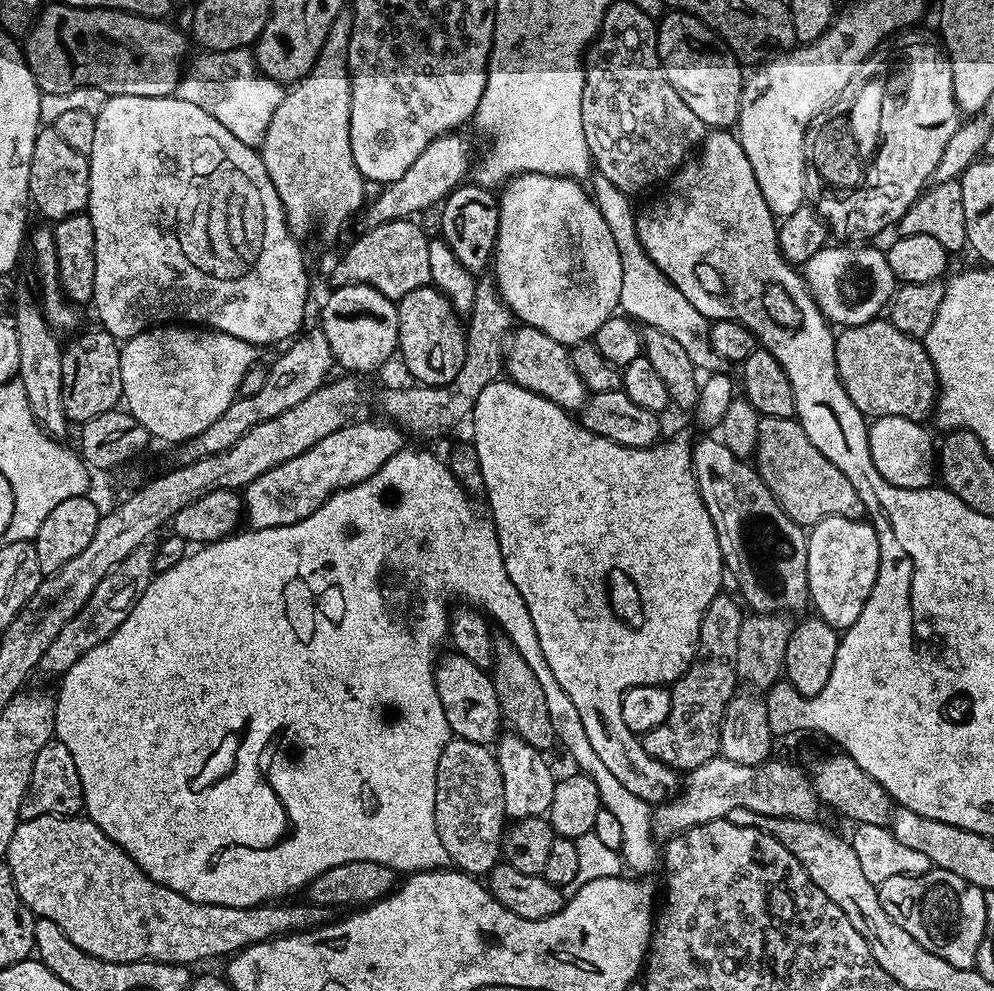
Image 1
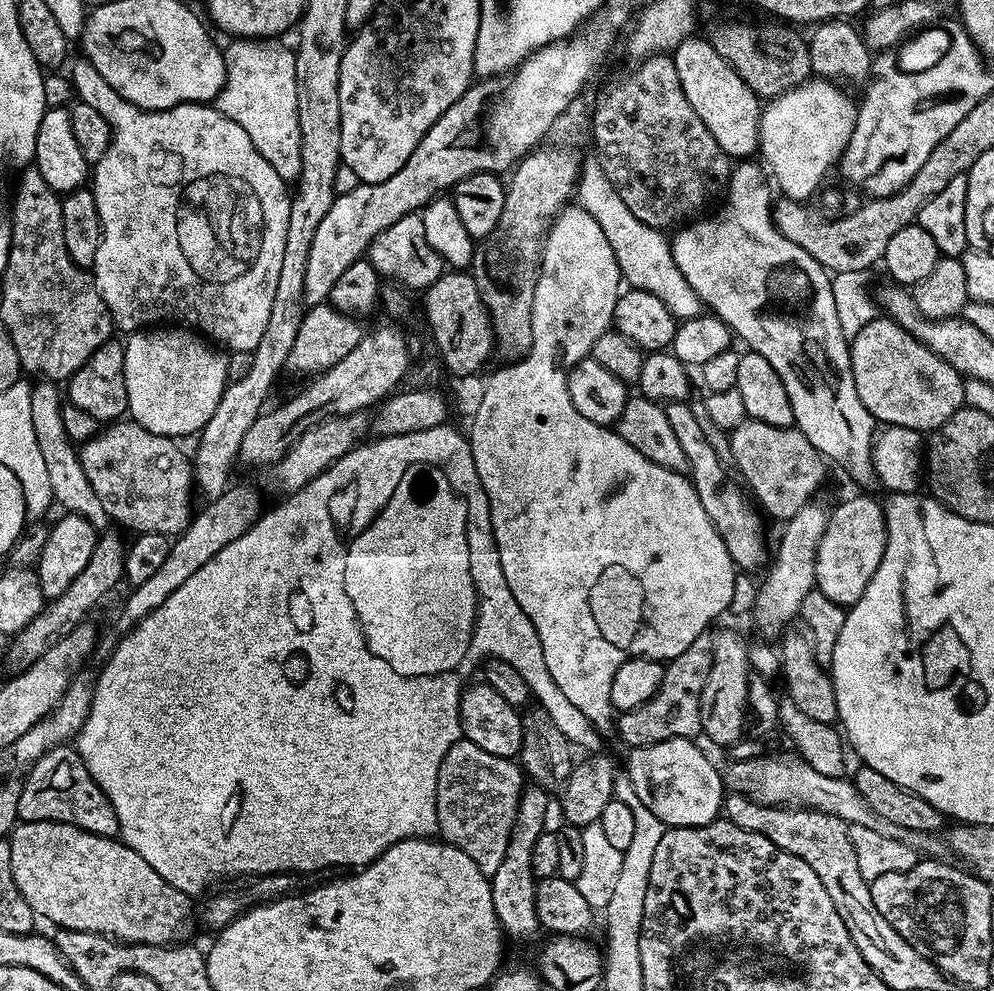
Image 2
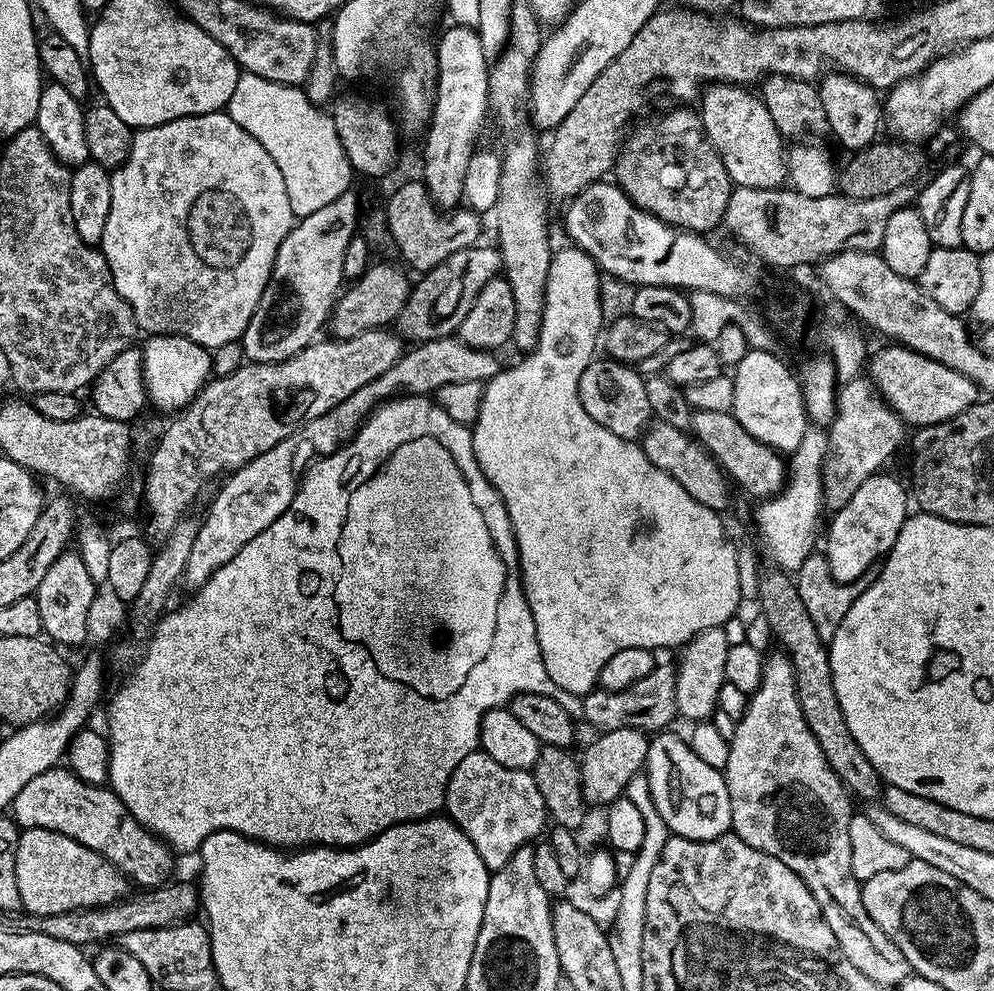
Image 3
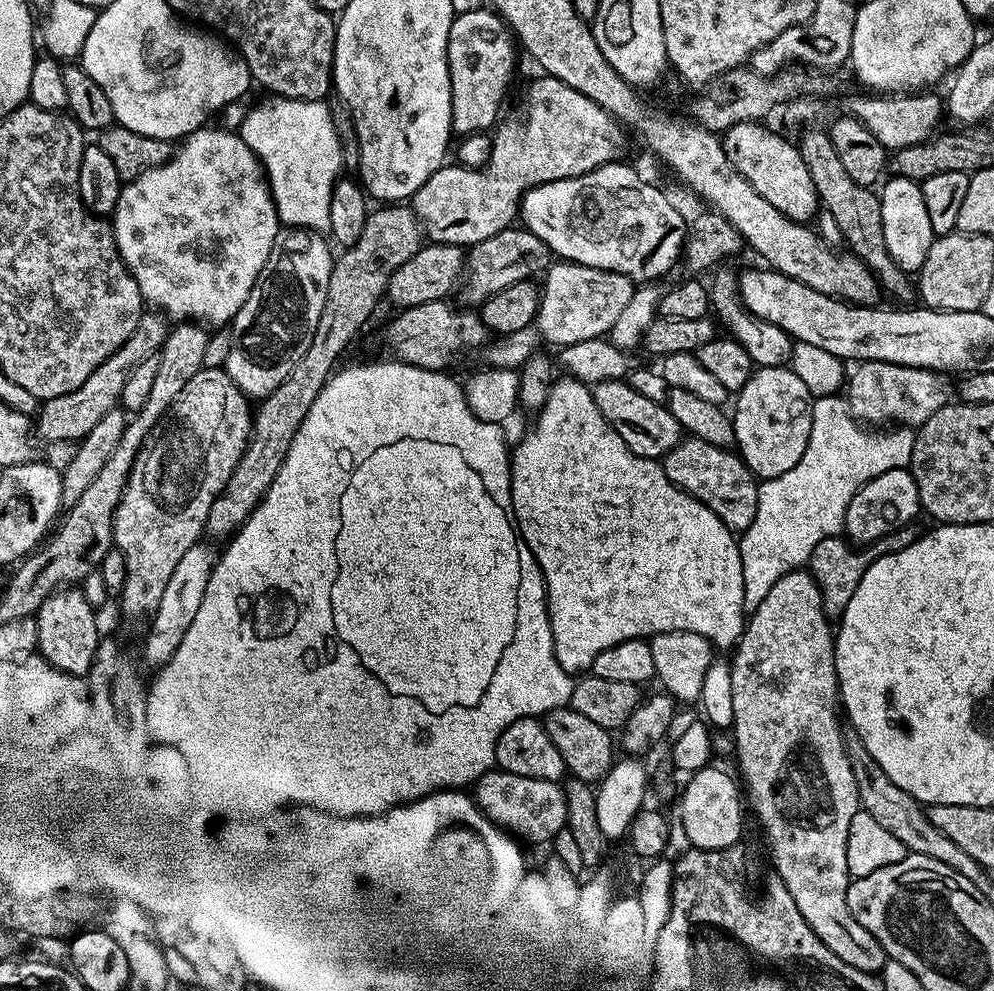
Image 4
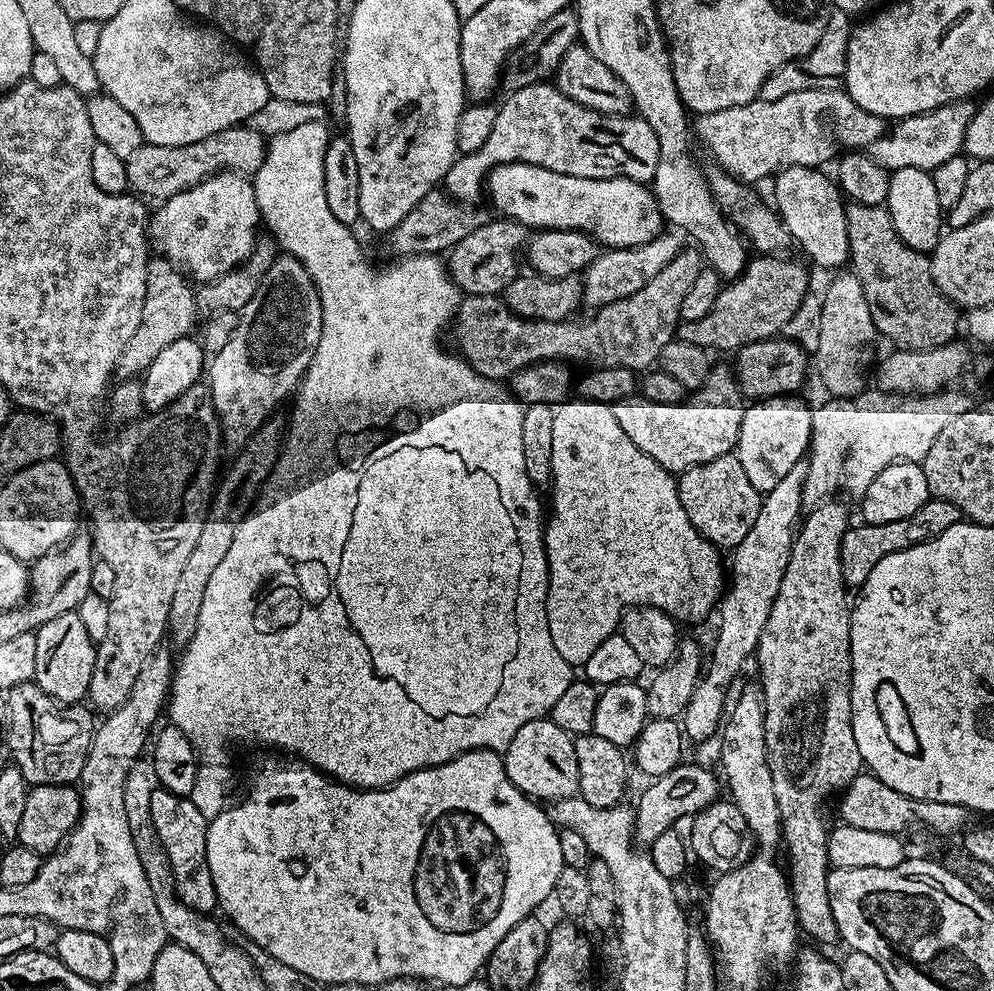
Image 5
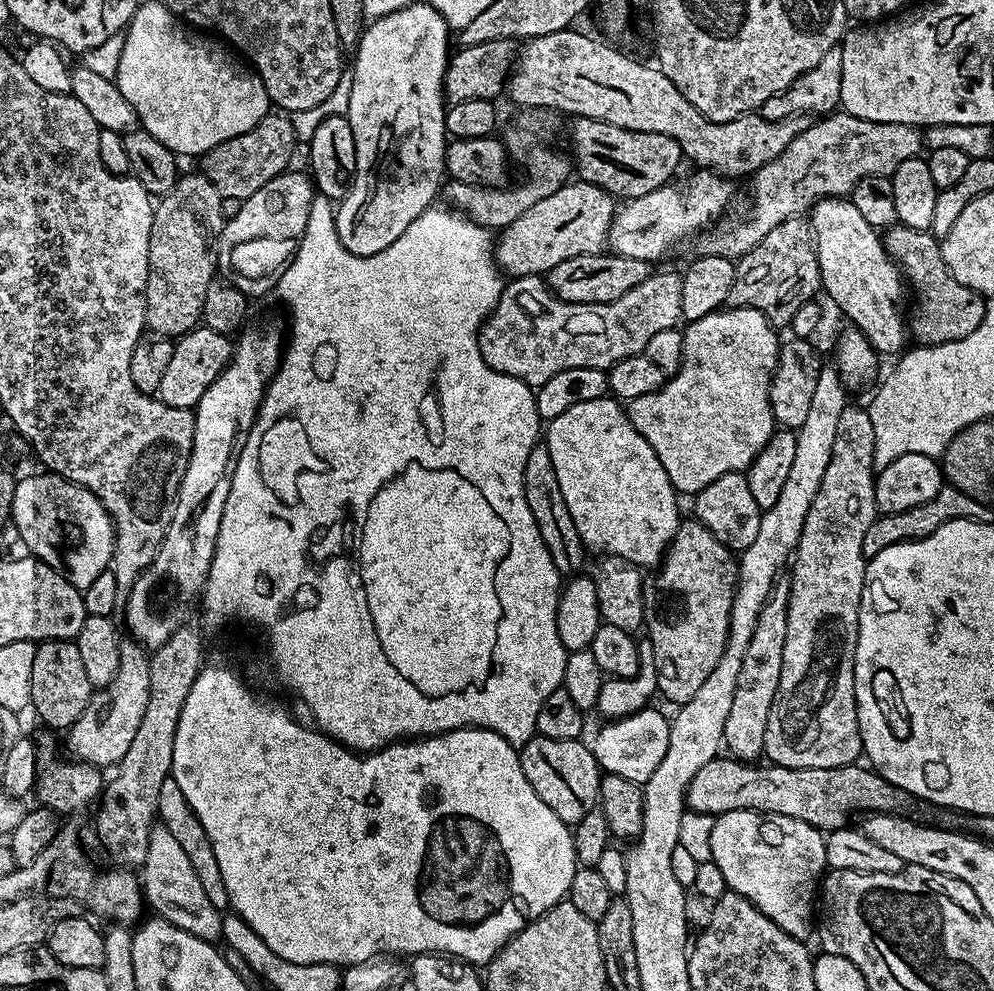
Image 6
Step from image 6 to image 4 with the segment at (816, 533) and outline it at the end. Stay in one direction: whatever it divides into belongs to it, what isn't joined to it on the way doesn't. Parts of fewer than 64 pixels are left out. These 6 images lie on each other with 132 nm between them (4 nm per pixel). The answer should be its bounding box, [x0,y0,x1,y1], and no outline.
[726,572,886,973]

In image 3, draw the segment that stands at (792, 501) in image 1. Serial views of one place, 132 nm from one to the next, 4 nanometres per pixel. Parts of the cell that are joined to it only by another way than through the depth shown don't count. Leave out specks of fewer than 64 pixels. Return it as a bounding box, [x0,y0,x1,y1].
[690,411,786,498]

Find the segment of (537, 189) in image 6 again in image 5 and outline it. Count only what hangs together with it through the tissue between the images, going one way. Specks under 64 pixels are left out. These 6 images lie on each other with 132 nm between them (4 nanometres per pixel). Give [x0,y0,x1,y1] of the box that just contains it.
[386,190,490,257]

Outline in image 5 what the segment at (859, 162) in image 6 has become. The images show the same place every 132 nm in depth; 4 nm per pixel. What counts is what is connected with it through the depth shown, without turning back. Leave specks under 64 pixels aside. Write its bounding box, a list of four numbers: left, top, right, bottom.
[582,99,977,309]

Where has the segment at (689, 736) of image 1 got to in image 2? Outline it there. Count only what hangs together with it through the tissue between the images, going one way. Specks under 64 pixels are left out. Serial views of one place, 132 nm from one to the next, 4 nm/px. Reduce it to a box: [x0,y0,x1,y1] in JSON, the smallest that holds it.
[614,634,714,748]

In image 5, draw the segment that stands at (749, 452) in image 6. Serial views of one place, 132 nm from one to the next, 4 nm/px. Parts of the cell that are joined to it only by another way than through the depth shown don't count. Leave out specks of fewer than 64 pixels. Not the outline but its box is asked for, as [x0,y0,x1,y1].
[611,372,745,474]

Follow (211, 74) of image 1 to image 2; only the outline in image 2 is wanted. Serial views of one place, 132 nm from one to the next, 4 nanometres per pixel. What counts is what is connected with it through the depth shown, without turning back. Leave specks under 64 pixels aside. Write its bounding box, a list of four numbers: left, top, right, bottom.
[215,38,302,182]

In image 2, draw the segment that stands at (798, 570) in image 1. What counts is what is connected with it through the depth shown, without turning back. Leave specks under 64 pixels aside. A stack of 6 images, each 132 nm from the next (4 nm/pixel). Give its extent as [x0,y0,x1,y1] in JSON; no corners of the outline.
[663,403,770,573]

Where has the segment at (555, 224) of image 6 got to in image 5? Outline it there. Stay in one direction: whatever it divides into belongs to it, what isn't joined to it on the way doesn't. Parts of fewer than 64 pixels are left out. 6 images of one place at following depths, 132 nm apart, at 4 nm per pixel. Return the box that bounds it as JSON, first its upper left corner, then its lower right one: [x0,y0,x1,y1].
[446,218,526,296]

